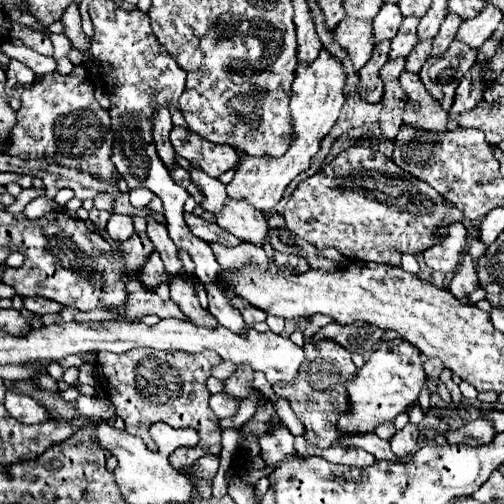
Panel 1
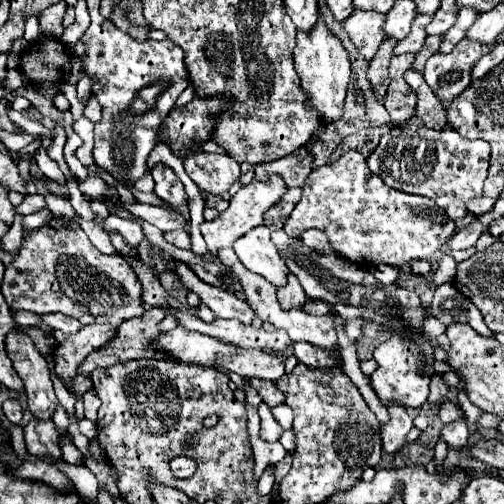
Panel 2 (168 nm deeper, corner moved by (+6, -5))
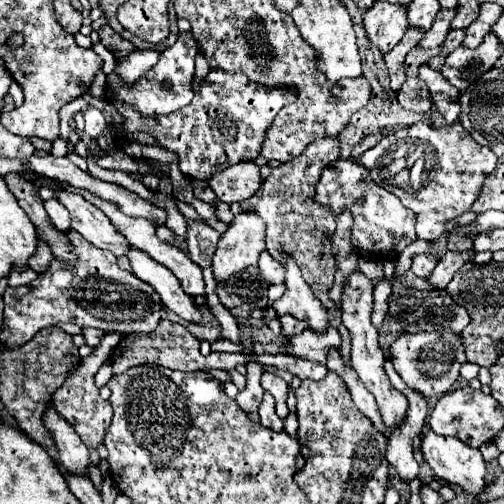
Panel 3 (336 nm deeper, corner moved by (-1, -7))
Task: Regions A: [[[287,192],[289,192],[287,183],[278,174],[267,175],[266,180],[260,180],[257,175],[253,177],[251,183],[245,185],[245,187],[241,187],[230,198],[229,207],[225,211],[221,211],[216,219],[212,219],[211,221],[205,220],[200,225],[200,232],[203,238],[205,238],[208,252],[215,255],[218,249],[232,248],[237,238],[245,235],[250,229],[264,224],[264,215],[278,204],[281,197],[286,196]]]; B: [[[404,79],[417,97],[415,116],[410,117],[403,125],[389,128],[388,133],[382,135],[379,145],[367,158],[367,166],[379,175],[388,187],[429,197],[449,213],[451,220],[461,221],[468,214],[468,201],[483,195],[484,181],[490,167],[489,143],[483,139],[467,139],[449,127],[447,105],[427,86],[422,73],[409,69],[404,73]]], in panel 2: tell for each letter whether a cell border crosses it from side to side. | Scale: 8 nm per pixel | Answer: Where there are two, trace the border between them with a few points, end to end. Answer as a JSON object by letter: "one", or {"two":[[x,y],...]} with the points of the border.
{"A":"one","B":{"two":[[415,116],[433,130],[448,127]]}}

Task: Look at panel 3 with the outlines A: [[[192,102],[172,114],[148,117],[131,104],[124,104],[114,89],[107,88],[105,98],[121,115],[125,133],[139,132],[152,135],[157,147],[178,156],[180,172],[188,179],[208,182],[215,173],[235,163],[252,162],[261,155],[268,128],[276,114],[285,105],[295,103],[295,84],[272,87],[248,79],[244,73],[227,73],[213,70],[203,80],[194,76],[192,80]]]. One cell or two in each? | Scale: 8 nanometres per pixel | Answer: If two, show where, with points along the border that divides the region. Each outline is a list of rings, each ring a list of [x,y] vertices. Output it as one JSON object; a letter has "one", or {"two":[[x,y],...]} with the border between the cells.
{"A":"one"}

